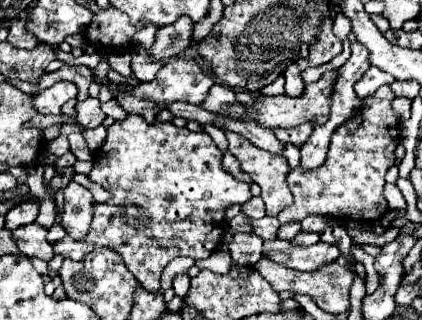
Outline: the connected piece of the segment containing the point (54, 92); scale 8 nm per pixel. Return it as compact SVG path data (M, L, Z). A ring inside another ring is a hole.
M57 82L51 88L39 92L35 100L35 108L41 114L61 114L61 106L77 96L77 86L73 82Z

